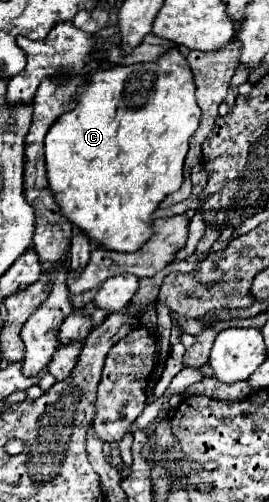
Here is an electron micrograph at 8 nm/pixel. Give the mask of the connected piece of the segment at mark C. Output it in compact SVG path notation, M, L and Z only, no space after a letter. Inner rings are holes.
M170 48L164 54L158 56L154 62L142 62L132 66L110 66L110 68L94 68L90 72L82 74L82 84L76 90L74 96L74 110L62 114L48 130L44 140L44 152L46 152L46 170L48 170L48 182L52 186L52 192L56 196L56 202L62 210L62 214L78 228L82 230L90 240L98 242L102 248L112 248L116 252L136 252L144 240L152 236L152 212L158 208L158 204L172 192L176 192L182 186L182 166L188 152L188 142L192 134L198 130L202 110L196 104L196 86L192 80L192 70L188 68L186 56L180 52L180 48Z

